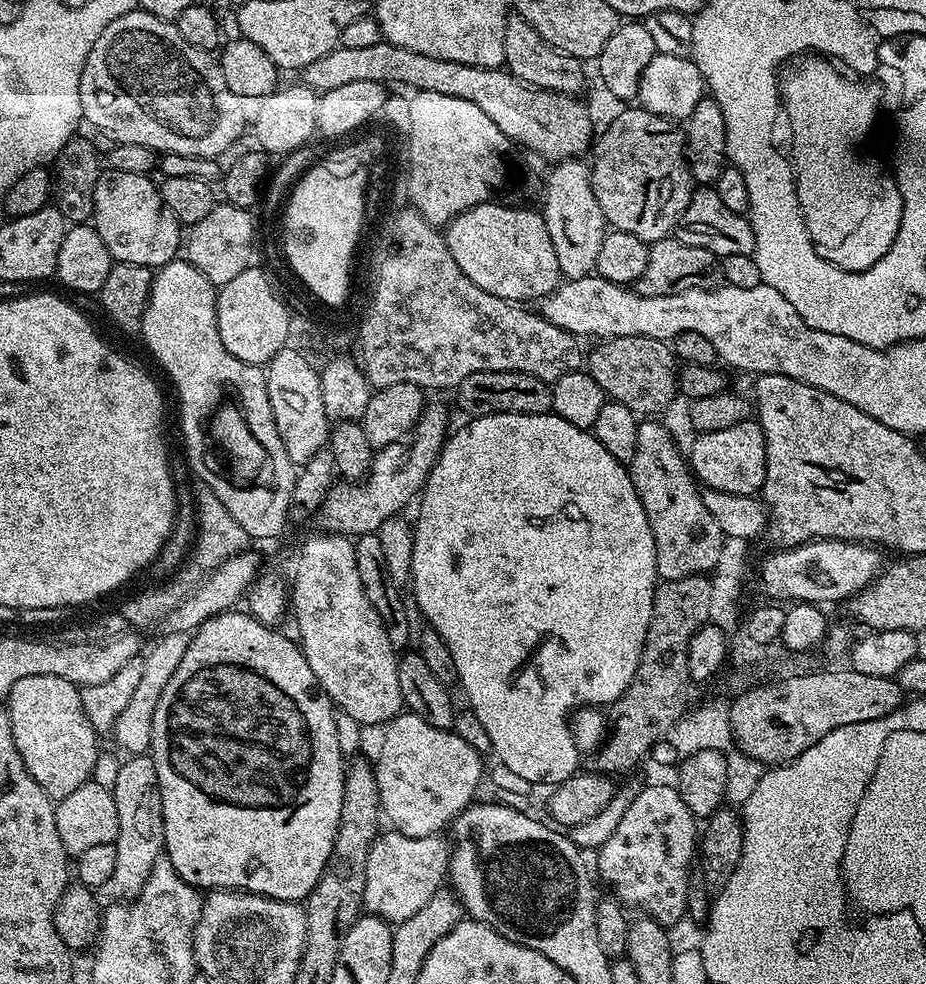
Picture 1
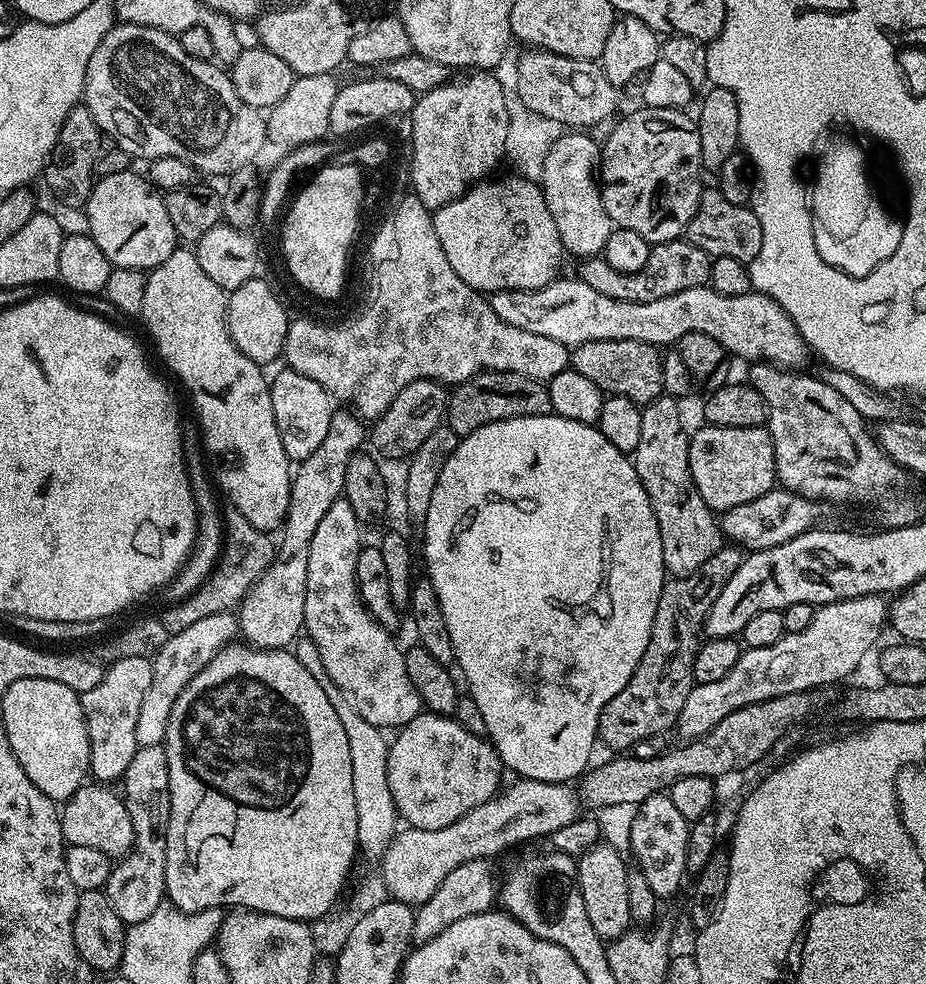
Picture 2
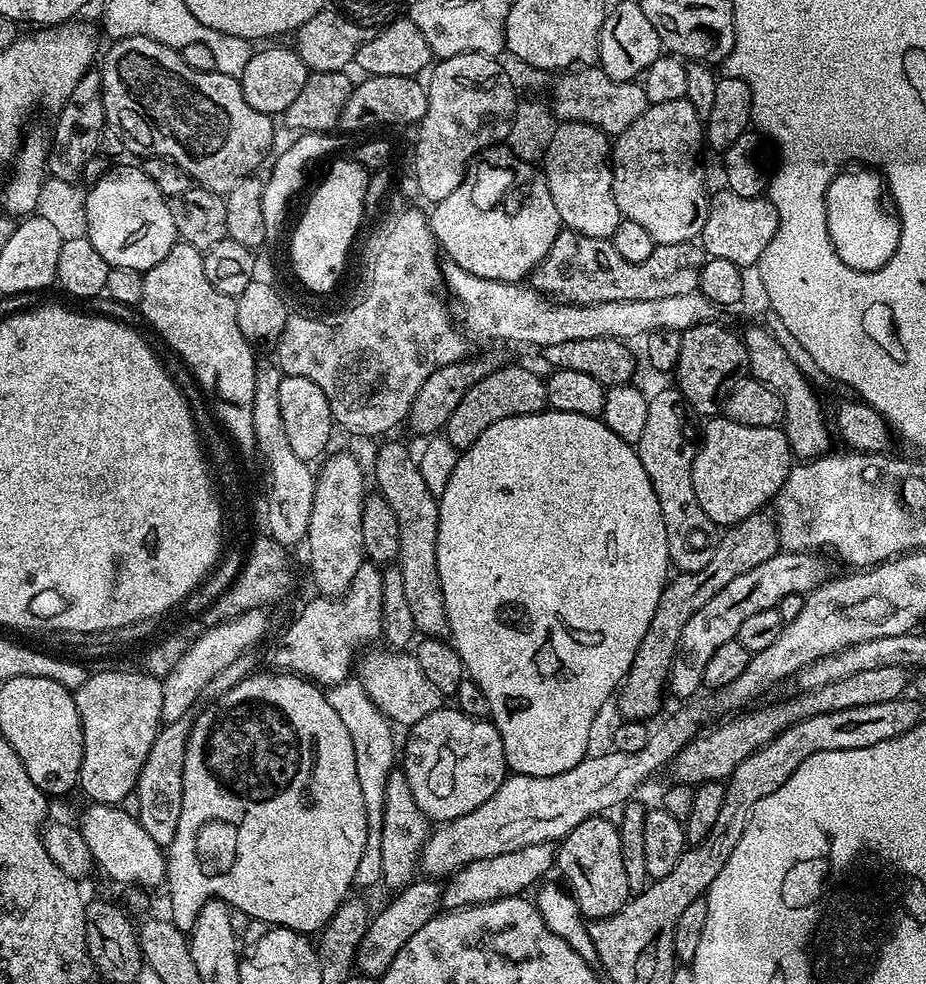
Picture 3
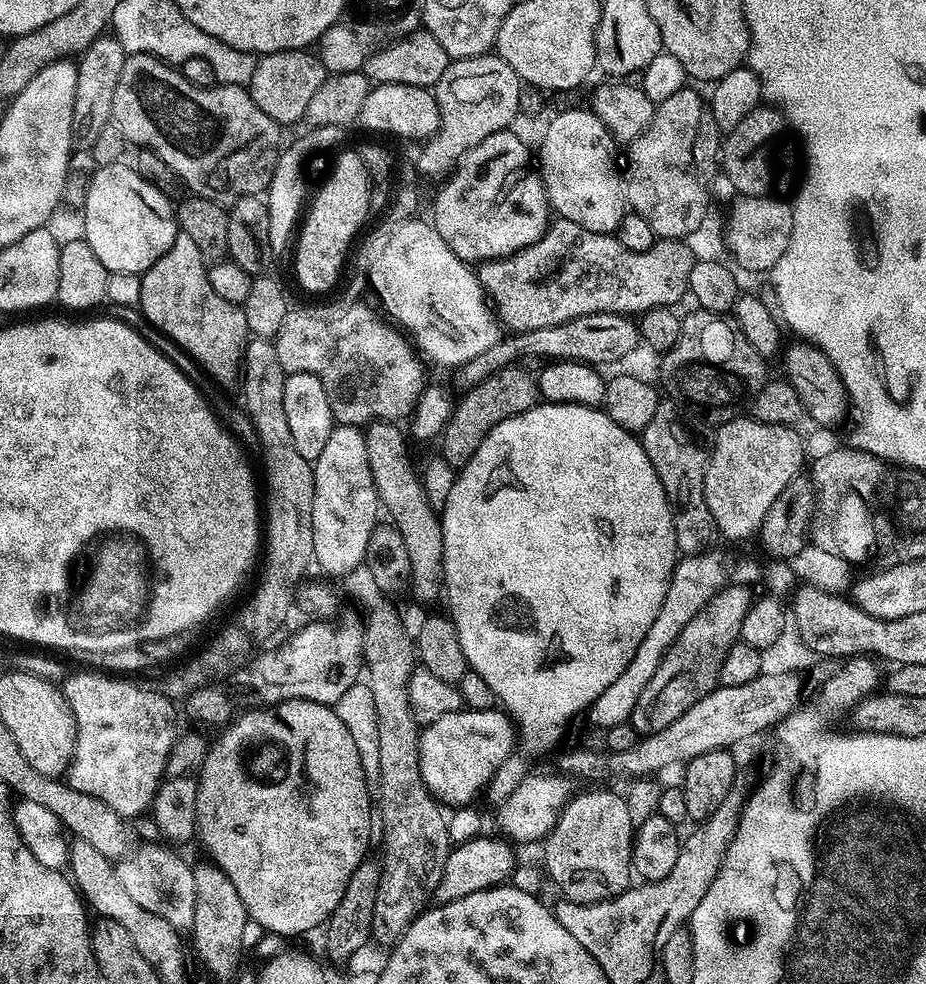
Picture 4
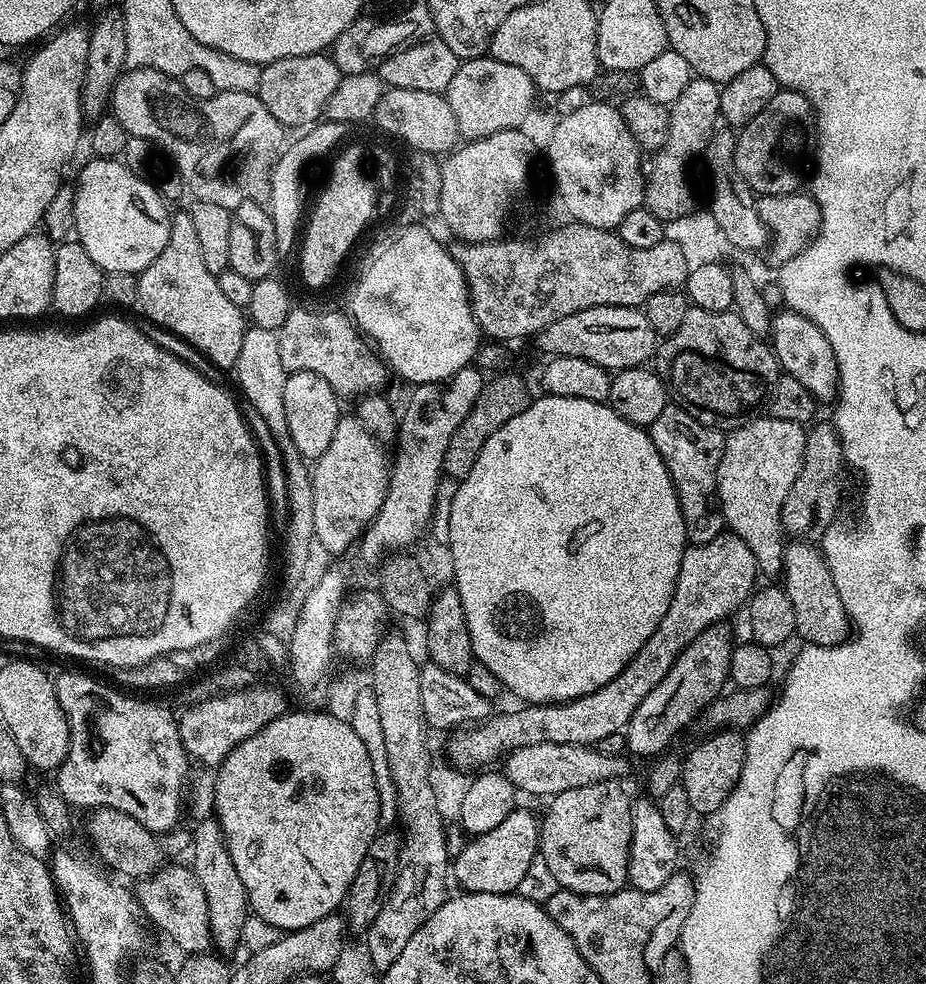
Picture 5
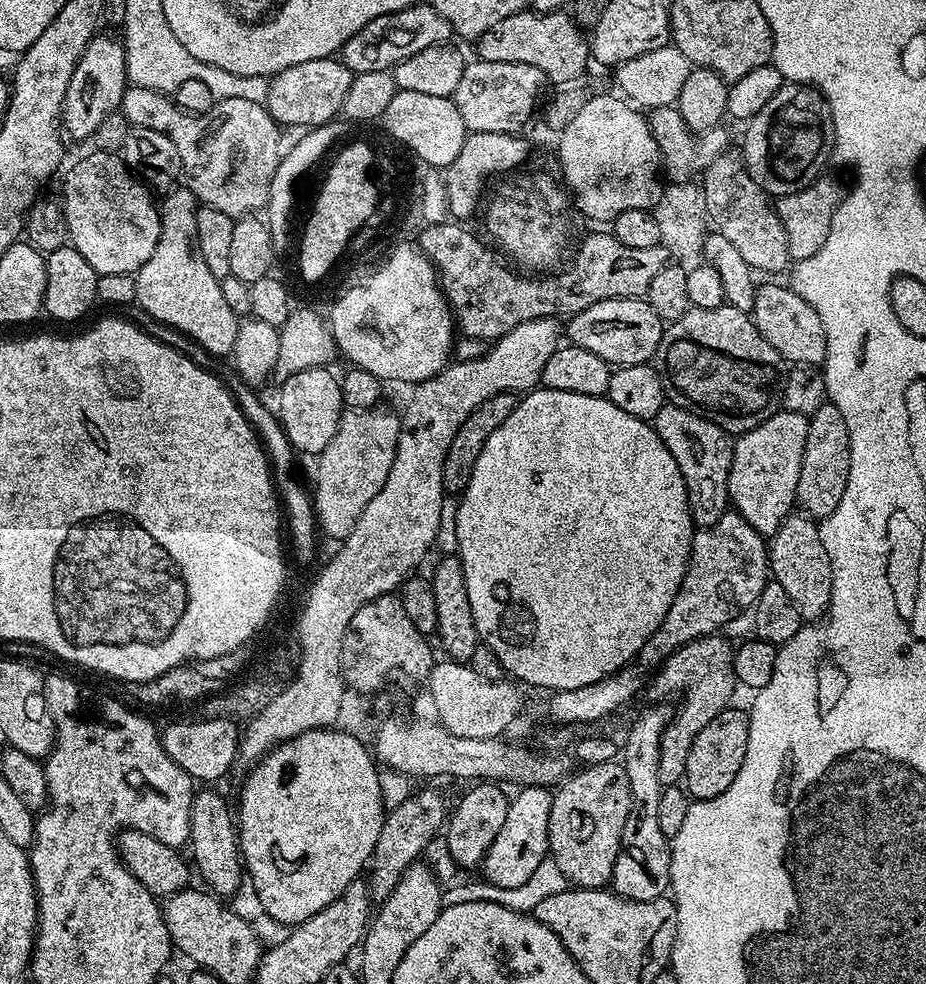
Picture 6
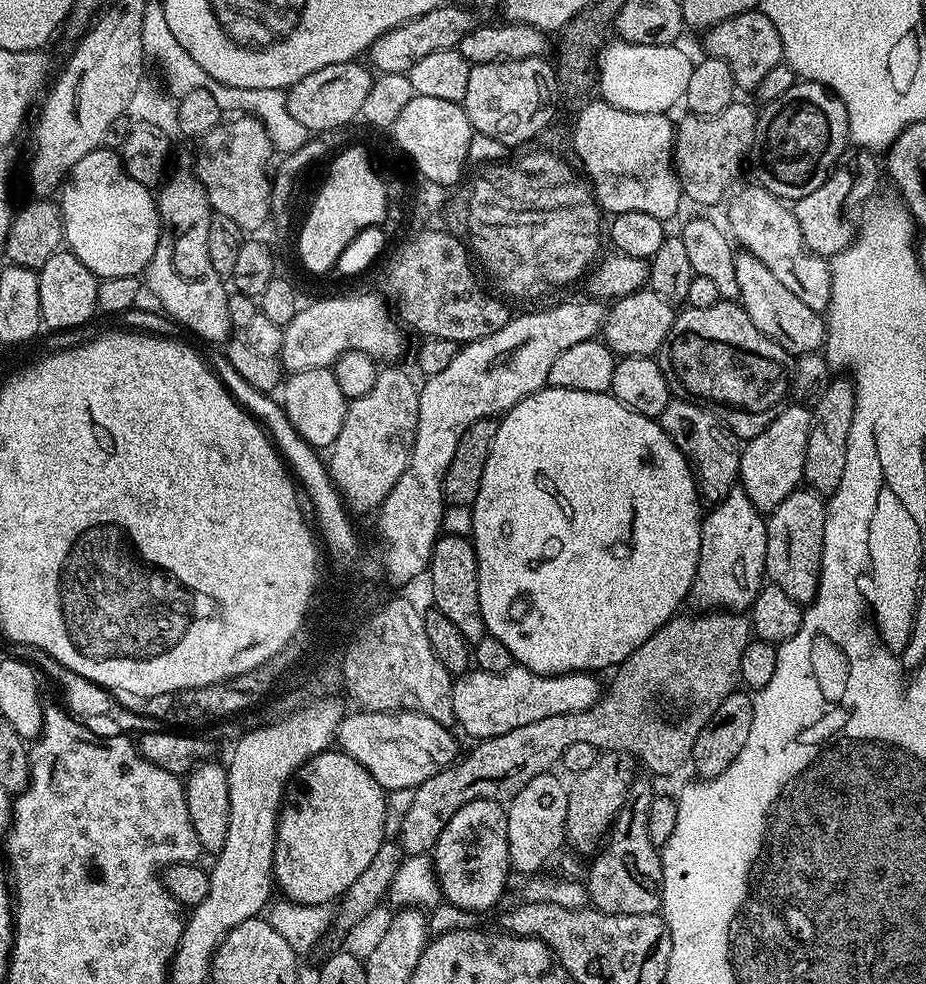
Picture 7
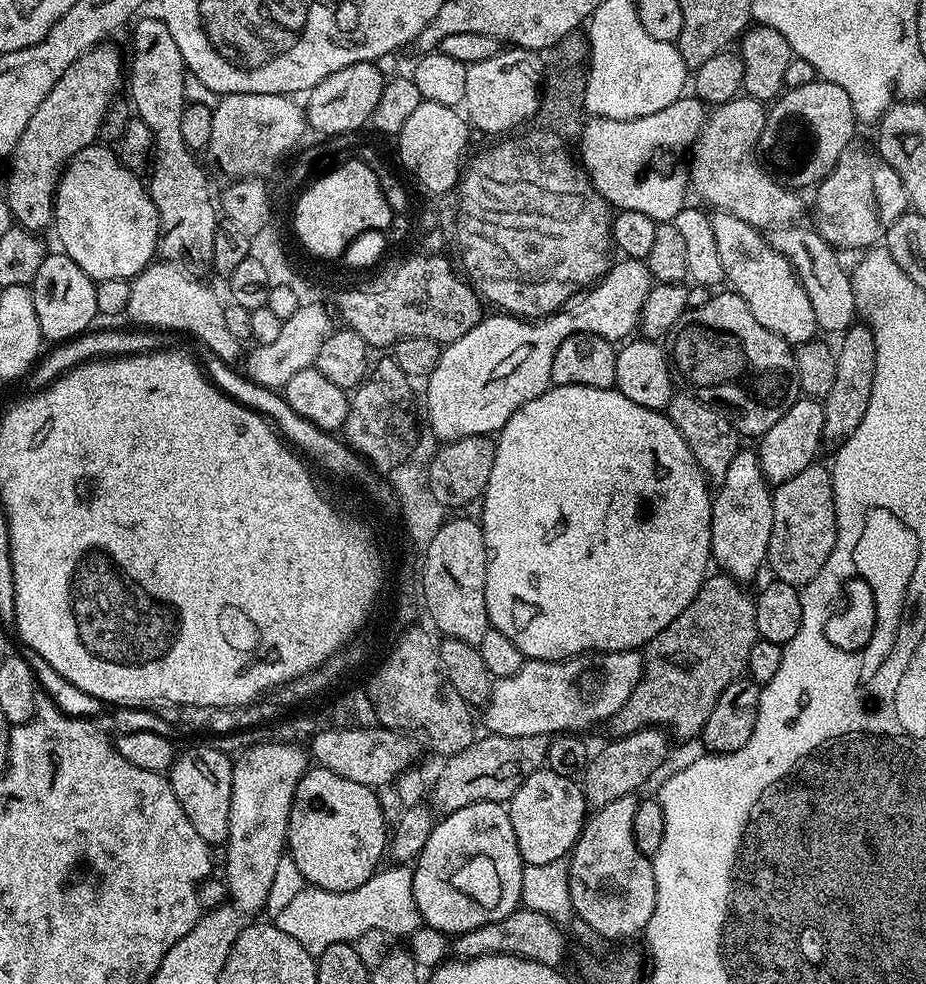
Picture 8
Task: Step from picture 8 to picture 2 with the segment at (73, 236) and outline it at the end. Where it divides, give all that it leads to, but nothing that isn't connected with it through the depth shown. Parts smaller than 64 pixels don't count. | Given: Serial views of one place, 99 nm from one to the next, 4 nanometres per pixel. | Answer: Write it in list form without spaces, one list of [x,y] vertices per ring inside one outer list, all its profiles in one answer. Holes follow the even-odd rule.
[[[129,170],[122,174],[110,174],[101,176],[92,185],[92,193],[86,205],[86,213],[89,218],[89,233],[94,242],[106,254],[106,258],[117,268],[139,268],[151,270],[157,268],[178,246],[178,237],[174,226],[170,222],[170,214],[166,214],[164,197],[152,185],[147,175],[140,176],[135,170]]]

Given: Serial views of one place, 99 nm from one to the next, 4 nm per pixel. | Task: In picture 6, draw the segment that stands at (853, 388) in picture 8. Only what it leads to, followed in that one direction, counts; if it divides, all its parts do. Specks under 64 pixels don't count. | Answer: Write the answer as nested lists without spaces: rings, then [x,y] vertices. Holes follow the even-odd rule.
[[[826,402],[808,417],[806,450],[802,454],[802,474],[798,474],[796,491],[799,511],[817,521],[834,514],[834,510],[838,510],[838,502],[842,502],[842,494],[846,494],[846,482],[849,478],[850,430],[846,430],[846,418],[842,418],[842,410]]]

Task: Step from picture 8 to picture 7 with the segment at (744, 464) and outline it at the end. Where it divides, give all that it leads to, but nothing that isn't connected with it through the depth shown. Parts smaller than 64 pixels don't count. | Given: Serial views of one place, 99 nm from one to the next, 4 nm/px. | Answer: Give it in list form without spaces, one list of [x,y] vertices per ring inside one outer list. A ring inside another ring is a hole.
[[[737,486],[730,490],[730,494],[726,494],[726,498],[722,498],[722,502],[711,505],[710,511],[712,513],[705,515],[700,521],[700,529],[702,530],[702,546],[700,547],[700,553],[698,554],[698,570],[696,571],[696,577],[692,583],[692,590],[690,593],[691,603],[696,603],[695,606],[700,610],[748,610],[751,609],[754,598],[760,589],[764,587],[766,583],[766,573],[764,571],[764,563],[766,562],[766,530],[768,525],[765,517],[754,506],[754,502],[750,502],[750,498],[745,494],[743,488]]]

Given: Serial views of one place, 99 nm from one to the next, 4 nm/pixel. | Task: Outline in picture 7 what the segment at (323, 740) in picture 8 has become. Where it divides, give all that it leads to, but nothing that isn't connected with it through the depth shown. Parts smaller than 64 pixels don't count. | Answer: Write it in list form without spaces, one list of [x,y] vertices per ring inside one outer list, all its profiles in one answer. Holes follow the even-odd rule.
[[[363,710],[349,711],[344,721],[338,726],[335,743],[339,751],[344,752],[354,762],[361,764],[367,772],[378,782],[380,787],[388,792],[399,788],[417,788],[426,778],[438,774],[443,768],[449,768],[456,763],[456,740],[452,737],[453,729],[446,725],[440,725],[426,714],[394,711],[394,712],[369,712]]]

